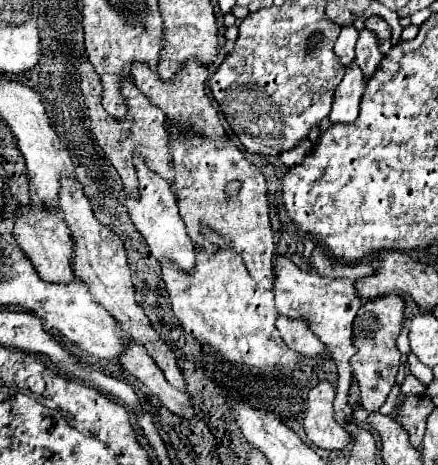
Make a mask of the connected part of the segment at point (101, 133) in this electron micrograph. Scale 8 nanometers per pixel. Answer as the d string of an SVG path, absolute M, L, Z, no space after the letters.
M80 64L78 66L78 88L84 96L84 104L86 104L86 112L90 118L90 128L94 132L94 138L98 142L98 146L104 150L104 154L110 158L112 166L118 170L122 182L124 182L124 190L132 196L138 194L138 180L136 180L136 170L132 166L132 152L140 152L148 164L148 168L152 168L154 172L158 172L162 178L172 182L172 174L170 174L170 148L168 148L168 132L166 132L166 116L160 108L150 104L150 100L138 92L138 88L134 86L132 80L124 80L124 84L120 84L120 92L124 92L124 98L128 100L128 112L123 120L112 118L102 102L100 102L100 94L102 94L102 84L100 84L100 76L94 72L92 64Z

